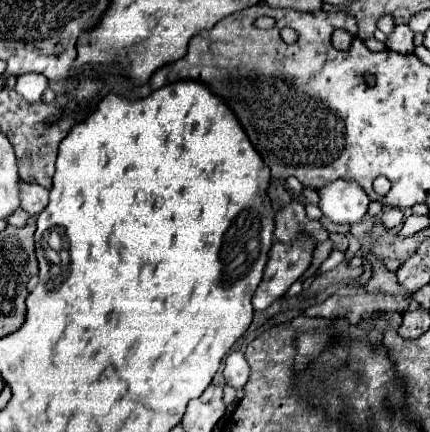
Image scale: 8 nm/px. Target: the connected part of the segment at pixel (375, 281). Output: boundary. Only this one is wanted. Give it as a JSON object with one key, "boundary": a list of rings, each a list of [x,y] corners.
{"boundary":[[[363,253],[363,257],[371,263],[375,275],[367,283],[367,291],[383,291],[383,293],[403,293],[403,287],[399,287],[395,273],[389,271],[379,257],[373,257],[373,253]]]}

